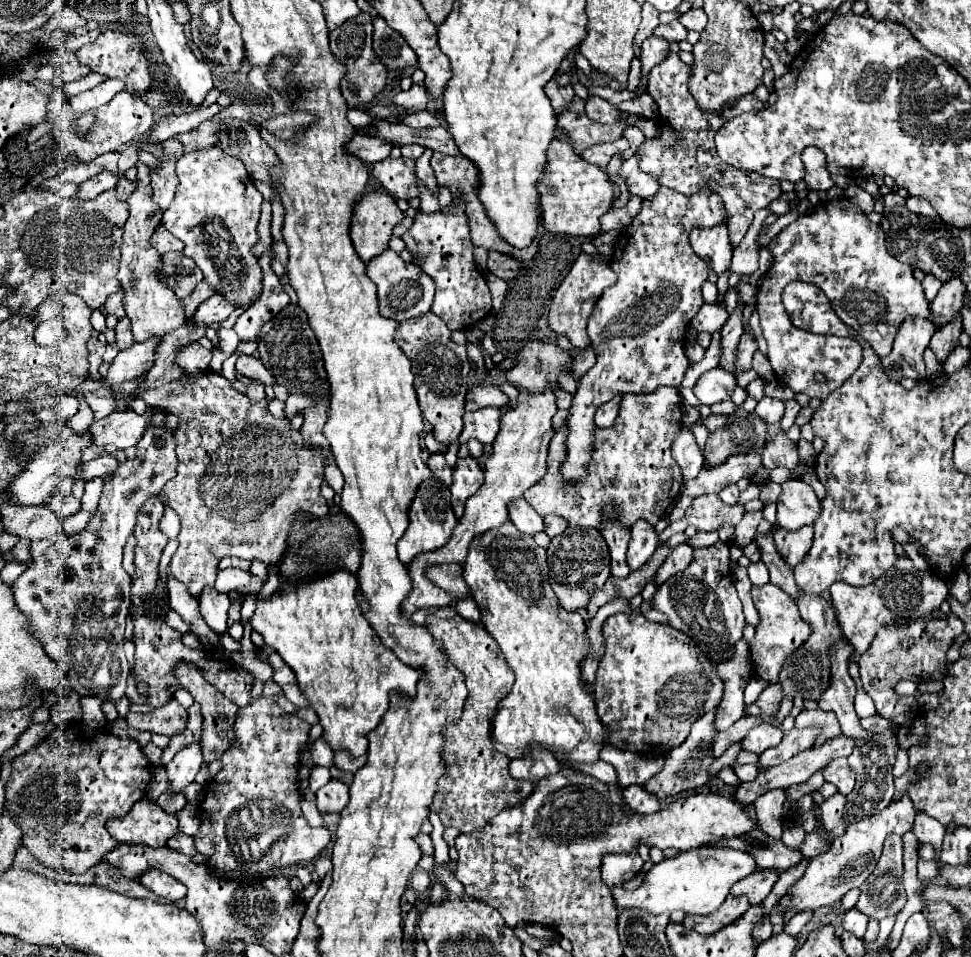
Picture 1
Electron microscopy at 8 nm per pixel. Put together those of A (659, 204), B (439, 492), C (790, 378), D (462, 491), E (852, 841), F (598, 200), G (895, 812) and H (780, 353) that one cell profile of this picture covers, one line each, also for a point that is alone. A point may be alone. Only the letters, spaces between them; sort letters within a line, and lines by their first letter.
A
B
C H
D
E G
F

